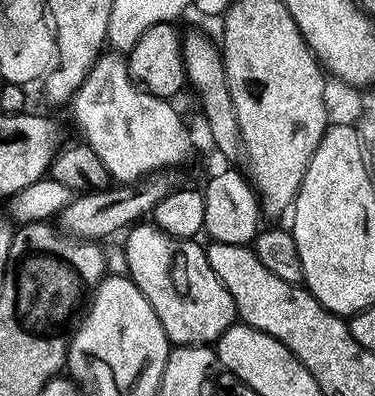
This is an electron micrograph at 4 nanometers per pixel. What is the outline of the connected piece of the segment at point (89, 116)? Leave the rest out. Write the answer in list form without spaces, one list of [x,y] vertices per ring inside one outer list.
[[[102,54],[97,57],[93,68],[83,86],[79,88],[71,101],[73,116],[81,127],[84,143],[88,144],[95,154],[107,166],[110,177],[117,182],[137,182],[150,174],[157,174],[160,168],[173,168],[181,164],[193,152],[193,140],[181,121],[181,116],[172,108],[170,101],[164,96],[153,96],[145,91],[132,76],[126,57],[121,54]]]

